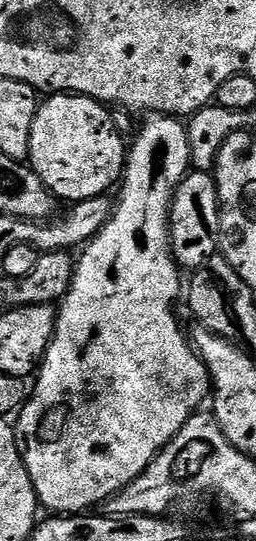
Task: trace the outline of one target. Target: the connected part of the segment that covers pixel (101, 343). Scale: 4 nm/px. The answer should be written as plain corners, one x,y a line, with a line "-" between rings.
155,115
138,132
134,145
129,145
126,153
126,167
120,177
120,187
117,189
118,200
113,205
110,220
98,231
95,236
81,249
82,257
77,257
74,265
74,274
70,278
70,289
62,297
56,308
54,322
54,339
46,347
42,355
40,367
37,369
38,381
34,384
34,393
29,393
28,399
23,403
16,416
16,439
18,452
22,456
24,466
32,478
32,486
38,495
39,505
47,513
61,514
63,516
76,516
89,513
97,506
105,505
111,496
115,496
120,489
128,486
158,456
158,451
164,447
182,429
184,422
199,411
198,403
209,397
212,392
210,375
206,372
206,363
194,351
187,333
182,332
178,320
174,317
174,299
179,299
180,284
178,288
179,265
176,263
170,246
170,204
174,201
174,191
178,189
183,178
191,171
190,147
188,146
186,124
181,119
173,116

